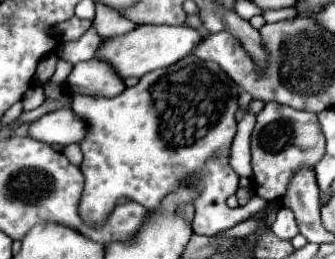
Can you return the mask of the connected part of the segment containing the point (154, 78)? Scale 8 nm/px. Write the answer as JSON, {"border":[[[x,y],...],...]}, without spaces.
{"border":[[[190,54],[168,68],[144,74],[136,86],[126,88],[116,98],[74,96],[72,100],[74,114],[78,114],[86,122],[86,138],[82,138],[80,142],[80,150],[84,154],[84,160],[80,164],[80,170],[84,174],[80,214],[84,222],[90,222],[90,226],[102,226],[120,198],[134,200],[144,208],[154,210],[168,192],[176,190],[178,184],[184,184],[190,176],[200,176],[196,184],[196,188],[200,190],[200,198],[196,198],[194,202],[194,234],[214,236],[242,220],[248,220],[254,212],[266,207],[268,202],[257,195],[245,206],[226,206],[226,198],[236,194],[238,190],[238,176],[228,164],[230,144],[236,134],[234,114],[238,110],[238,86],[218,64],[204,62]]]}

